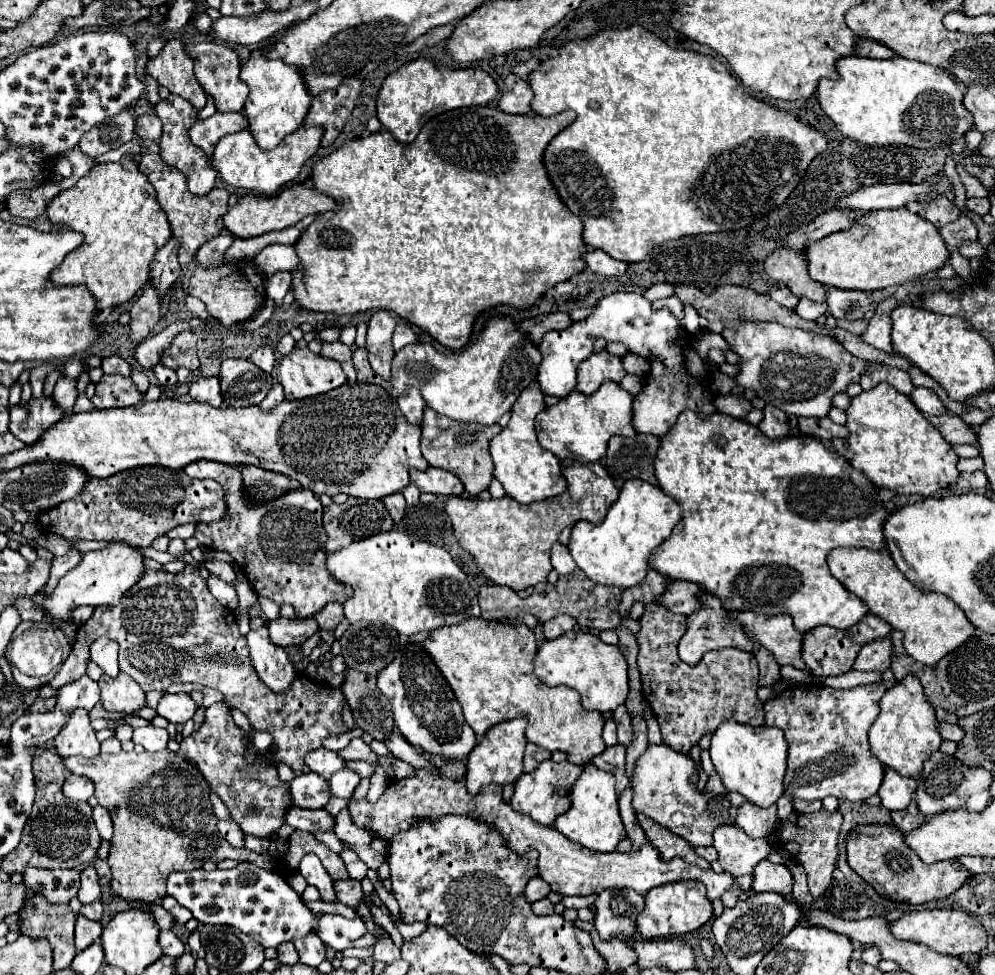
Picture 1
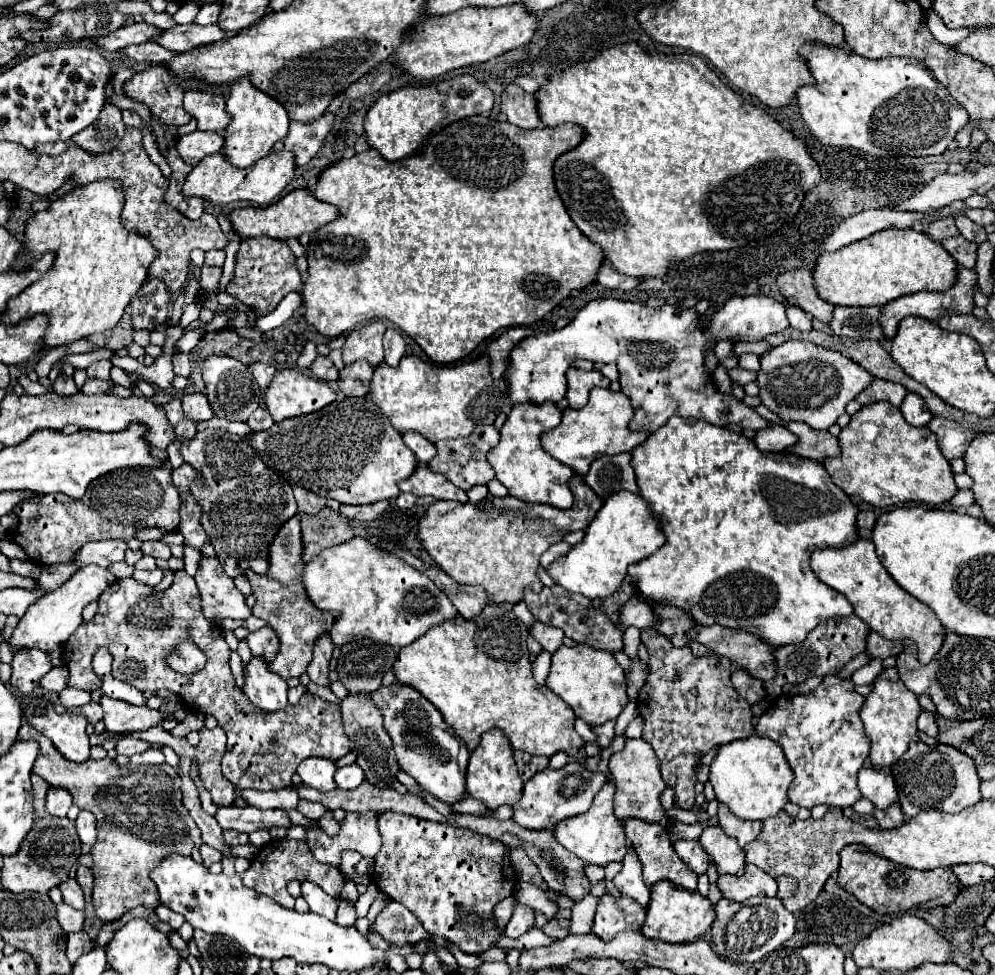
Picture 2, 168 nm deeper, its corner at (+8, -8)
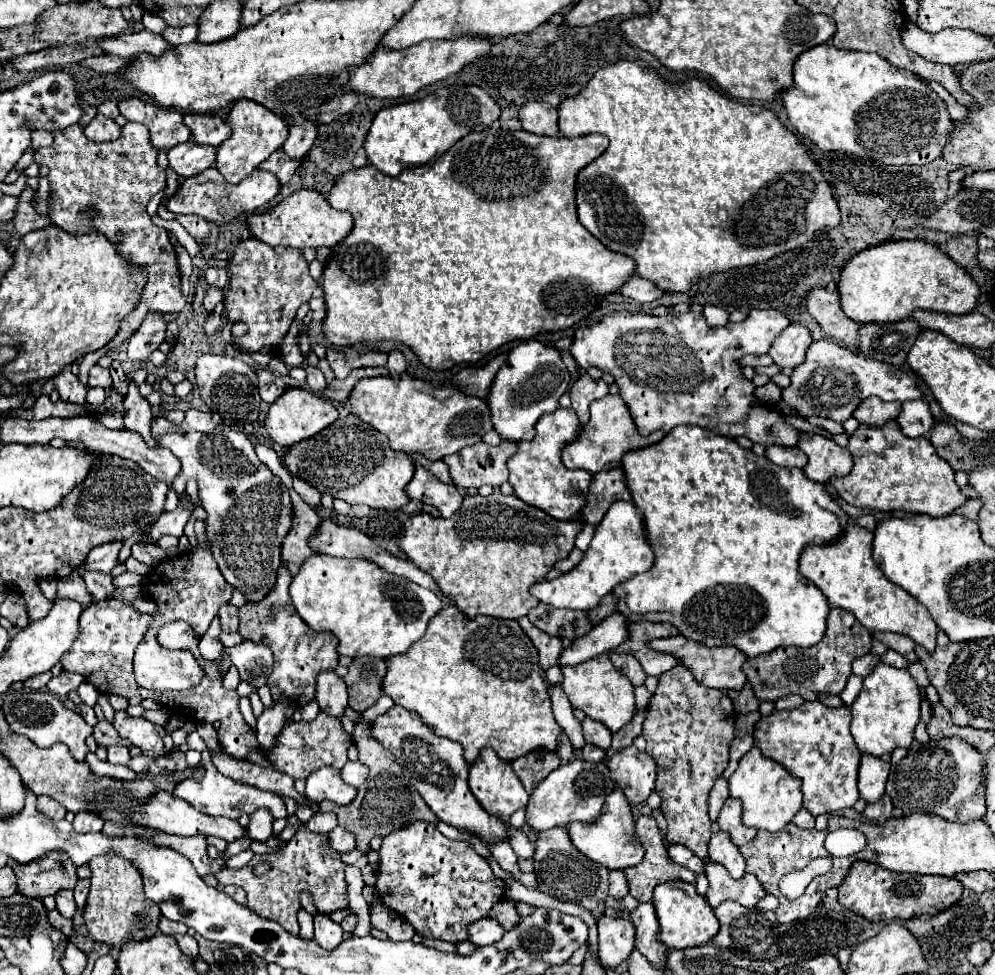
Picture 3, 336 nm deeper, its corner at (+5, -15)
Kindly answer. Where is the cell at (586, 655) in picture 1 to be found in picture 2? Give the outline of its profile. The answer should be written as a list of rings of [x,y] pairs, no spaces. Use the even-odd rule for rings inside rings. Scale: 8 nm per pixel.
[[[582,643],[576,647],[562,645],[552,655],[552,667],[546,685],[558,697],[562,697],[572,707],[572,711],[582,717],[588,725],[604,725],[606,721],[614,721],[620,711],[628,705],[626,675],[614,655],[592,649]]]

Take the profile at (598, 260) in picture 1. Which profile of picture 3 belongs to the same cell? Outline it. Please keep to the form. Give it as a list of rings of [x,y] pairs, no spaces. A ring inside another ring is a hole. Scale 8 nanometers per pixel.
[[[633,274],[633,276],[627,278],[627,282],[619,288],[619,294],[629,296],[629,298],[639,300],[639,302],[653,302],[659,296],[663,296],[663,292],[659,288],[655,288],[655,284],[639,278],[637,274]]]

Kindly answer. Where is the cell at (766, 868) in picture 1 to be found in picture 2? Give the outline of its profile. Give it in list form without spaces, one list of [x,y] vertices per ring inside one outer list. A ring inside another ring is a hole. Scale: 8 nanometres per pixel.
[[[746,865],[744,875],[740,875],[740,877],[732,877],[732,875],[718,877],[716,885],[718,885],[722,897],[726,897],[730,901],[740,901],[740,903],[754,895],[776,897],[776,893],[778,893],[776,881],[770,875],[766,875],[762,869],[758,869],[756,865]]]

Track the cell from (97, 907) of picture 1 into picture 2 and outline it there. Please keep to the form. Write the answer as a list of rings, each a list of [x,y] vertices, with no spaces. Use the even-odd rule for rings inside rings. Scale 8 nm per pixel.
[[[60,903],[60,905],[56,905],[56,917],[58,917],[60,927],[62,927],[66,933],[82,931],[84,911],[76,911],[76,909],[70,909],[70,905]]]

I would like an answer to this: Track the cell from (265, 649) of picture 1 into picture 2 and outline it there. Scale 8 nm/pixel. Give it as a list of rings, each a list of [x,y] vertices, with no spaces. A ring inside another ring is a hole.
[[[258,657],[246,665],[246,685],[242,689],[250,703],[262,711],[280,711],[288,705],[288,685],[276,673],[268,671],[268,663]]]

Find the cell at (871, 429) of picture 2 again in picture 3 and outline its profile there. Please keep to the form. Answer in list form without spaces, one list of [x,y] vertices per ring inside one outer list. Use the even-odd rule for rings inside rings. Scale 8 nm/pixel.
[[[895,420],[883,426],[861,424],[851,436],[847,450],[853,456],[853,470],[847,476],[831,478],[837,496],[847,504],[859,508],[873,508],[879,512],[915,512],[929,516],[947,516],[963,506],[967,498],[955,484],[955,474],[949,464],[935,452],[927,438],[903,436]]]

